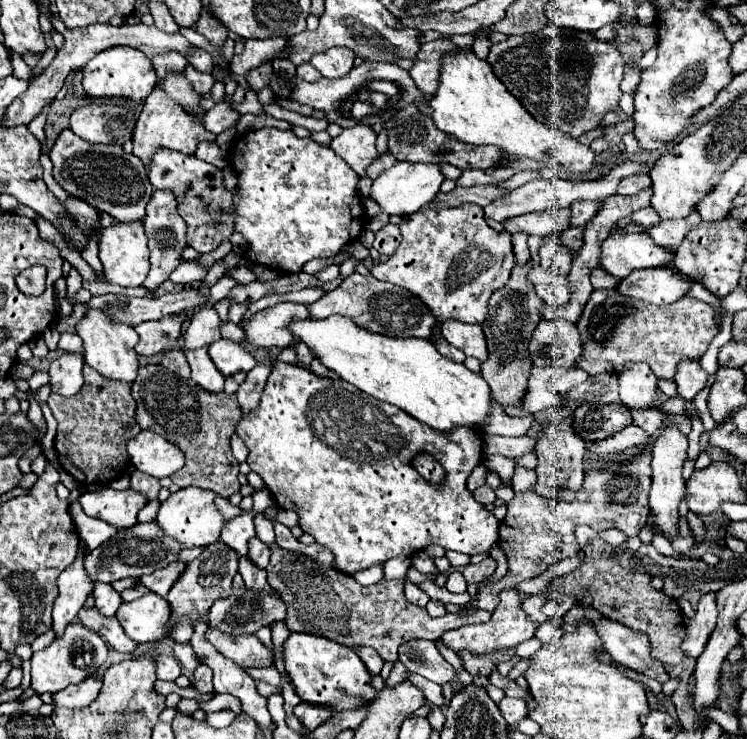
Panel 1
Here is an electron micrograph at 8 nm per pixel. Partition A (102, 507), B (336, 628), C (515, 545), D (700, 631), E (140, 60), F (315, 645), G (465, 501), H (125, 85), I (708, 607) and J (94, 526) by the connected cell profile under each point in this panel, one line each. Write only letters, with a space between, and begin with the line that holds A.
A
B
C
D I
E H
F
G
J

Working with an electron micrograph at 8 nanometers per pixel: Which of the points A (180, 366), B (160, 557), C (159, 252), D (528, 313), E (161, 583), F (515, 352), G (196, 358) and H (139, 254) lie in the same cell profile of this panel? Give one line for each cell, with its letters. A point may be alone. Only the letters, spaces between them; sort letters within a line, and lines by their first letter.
A
B
C
D F
E
G
H

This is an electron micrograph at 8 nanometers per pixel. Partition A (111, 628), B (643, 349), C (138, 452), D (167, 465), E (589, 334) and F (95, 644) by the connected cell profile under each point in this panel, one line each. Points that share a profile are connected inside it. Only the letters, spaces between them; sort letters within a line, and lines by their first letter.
A
B E
C D
F

